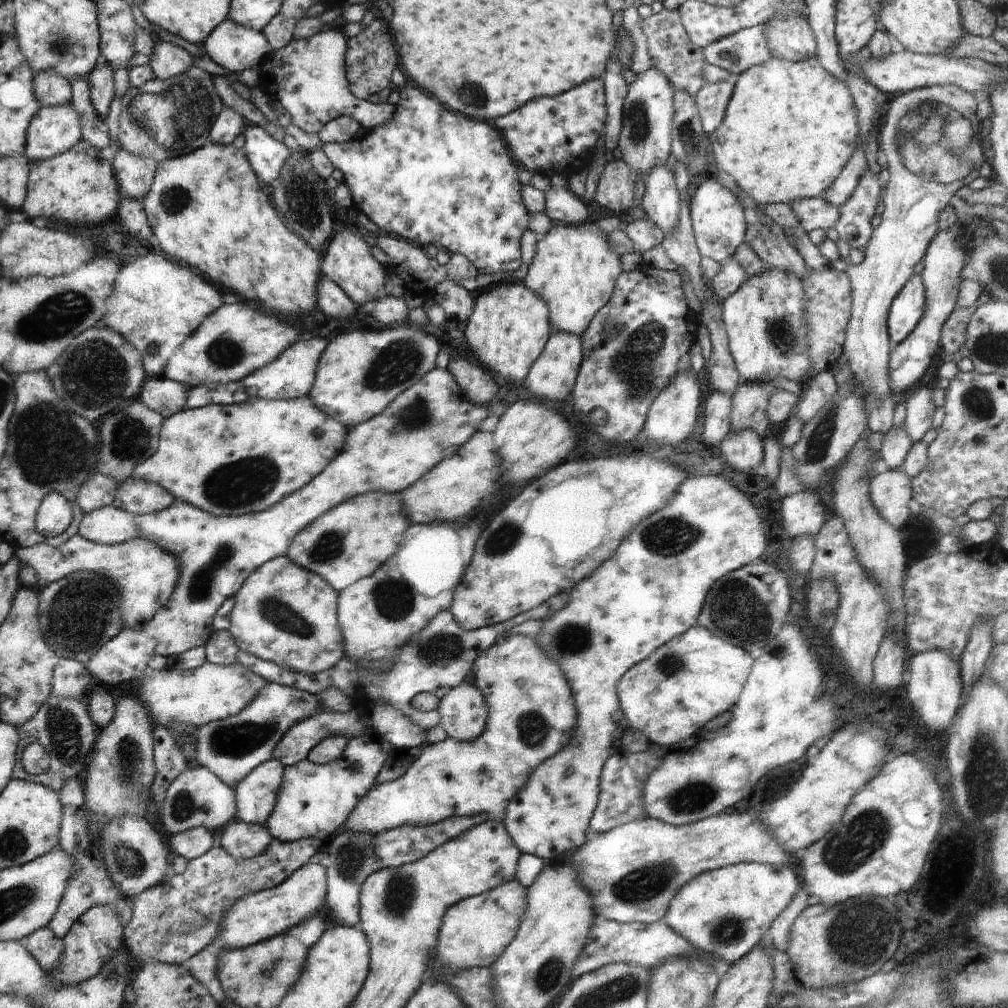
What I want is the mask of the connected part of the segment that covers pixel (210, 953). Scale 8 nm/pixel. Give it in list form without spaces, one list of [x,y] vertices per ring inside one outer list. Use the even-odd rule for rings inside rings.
[[[215,946],[203,948],[194,956],[188,959],[189,971],[198,981],[200,981],[209,990],[214,1000],[222,1006],[228,996],[224,994],[222,986],[218,980],[217,973],[217,957],[218,950]]]

